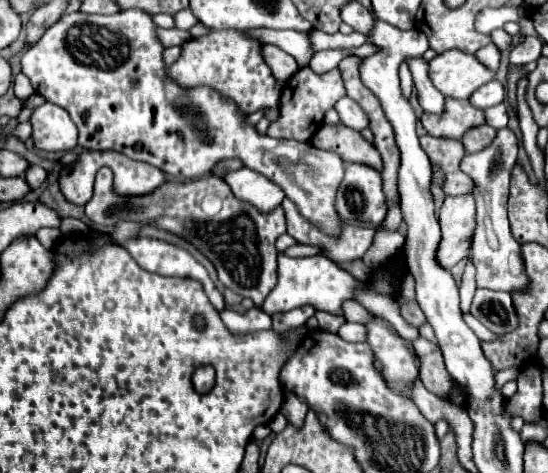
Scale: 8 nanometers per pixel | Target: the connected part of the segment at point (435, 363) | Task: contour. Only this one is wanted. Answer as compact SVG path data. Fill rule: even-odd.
M418 337L412 341L412 347L420 359L420 381L426 385L426 389L430 389L430 393L448 399L450 393L458 389L460 395L466 397L466 389L462 389L462 385L458 385L446 371L442 351L436 343Z

